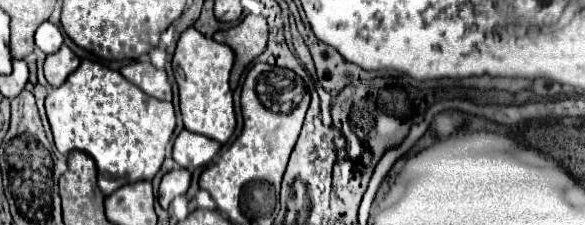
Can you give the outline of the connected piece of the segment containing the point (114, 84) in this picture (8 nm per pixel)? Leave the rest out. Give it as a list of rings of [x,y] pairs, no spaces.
[[[83,59],[81,65],[67,77],[67,81],[59,89],[47,95],[45,109],[47,109],[47,117],[51,123],[57,149],[63,155],[69,155],[69,151],[73,149],[79,149],[91,155],[99,171],[99,189],[105,195],[111,195],[115,189],[129,185],[129,183],[151,181],[163,165],[167,143],[175,131],[173,103],[159,101],[143,93],[139,87],[127,81],[119,71],[113,71],[89,59]]]

